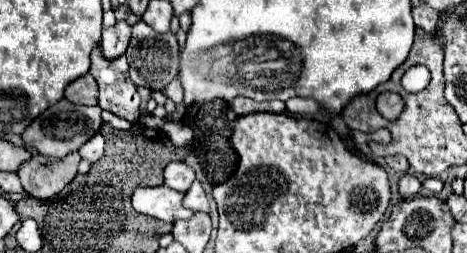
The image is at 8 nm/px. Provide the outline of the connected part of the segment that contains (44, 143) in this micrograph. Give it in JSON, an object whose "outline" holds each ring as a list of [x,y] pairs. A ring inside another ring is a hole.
{"outline":[[[62,98],[58,104],[50,106],[48,110],[44,110],[26,130],[24,130],[24,140],[28,144],[32,144],[34,148],[38,148],[40,154],[44,156],[54,156],[54,158],[64,158],[66,154],[78,150],[82,144],[86,144],[102,126],[102,116],[100,116],[102,108],[96,106],[80,106],[80,104],[72,104],[66,98]]]}

